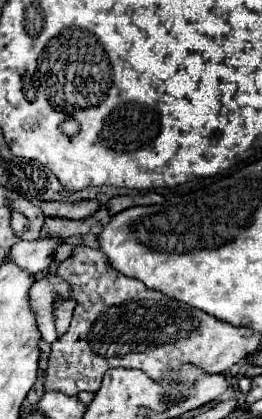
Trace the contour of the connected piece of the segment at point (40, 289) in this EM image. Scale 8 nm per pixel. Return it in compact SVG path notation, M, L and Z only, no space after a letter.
M46 274L30 290L32 310L36 310L36 314L38 314L42 338L50 344L58 338L56 326L54 326L54 302L58 298L70 300L70 292L72 292L70 284L56 274Z

